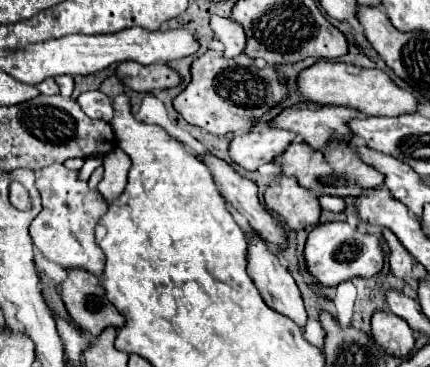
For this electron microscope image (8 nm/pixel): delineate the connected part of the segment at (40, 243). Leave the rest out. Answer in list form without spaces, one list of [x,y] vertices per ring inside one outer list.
[[[51,164],[49,168],[39,170],[36,176],[36,187],[41,192],[43,210],[35,216],[29,226],[33,244],[41,254],[65,270],[81,268],[95,276],[103,276],[105,254],[95,242],[95,228],[99,218],[107,212],[107,202],[97,190],[89,190],[87,182],[77,178],[77,172],[67,170],[63,164]]]

